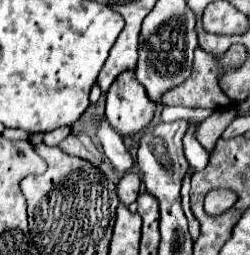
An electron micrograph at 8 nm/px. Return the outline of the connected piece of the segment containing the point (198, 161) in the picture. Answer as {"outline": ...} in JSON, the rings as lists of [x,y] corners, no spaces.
{"outline":[[[191,123],[189,125],[189,133],[185,135],[185,157],[191,165],[193,171],[201,171],[207,167],[207,161],[209,161],[209,153],[203,149],[203,145],[199,141],[193,139],[193,131],[195,131],[197,123]]]}

